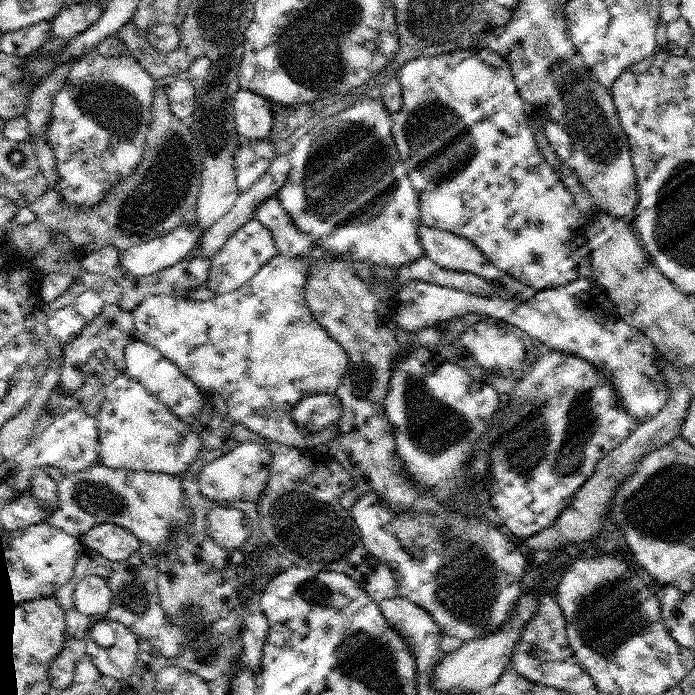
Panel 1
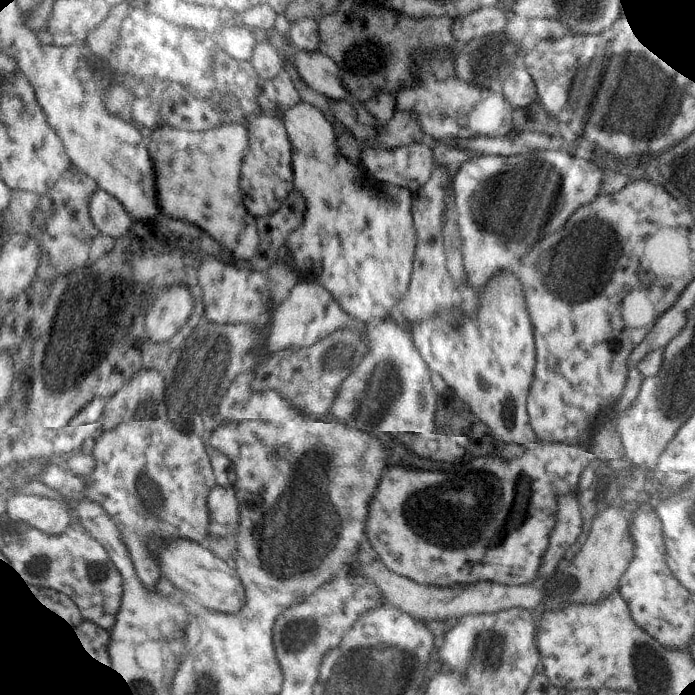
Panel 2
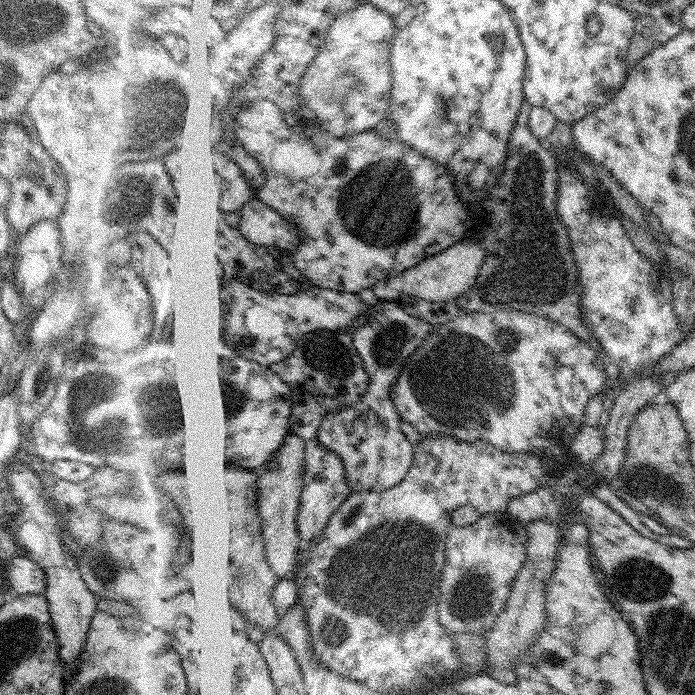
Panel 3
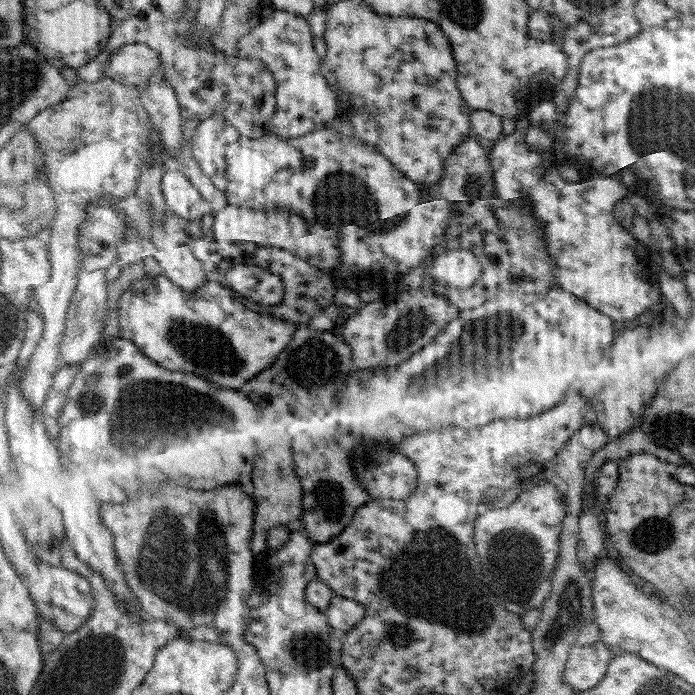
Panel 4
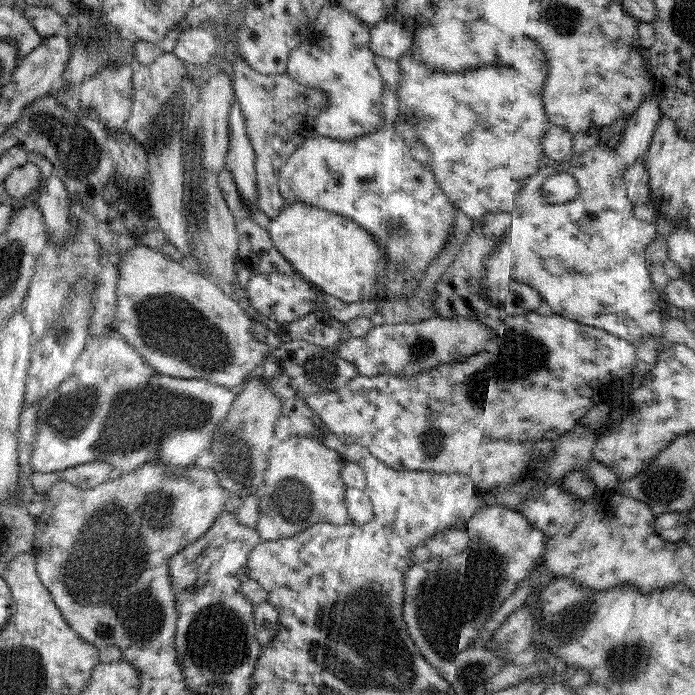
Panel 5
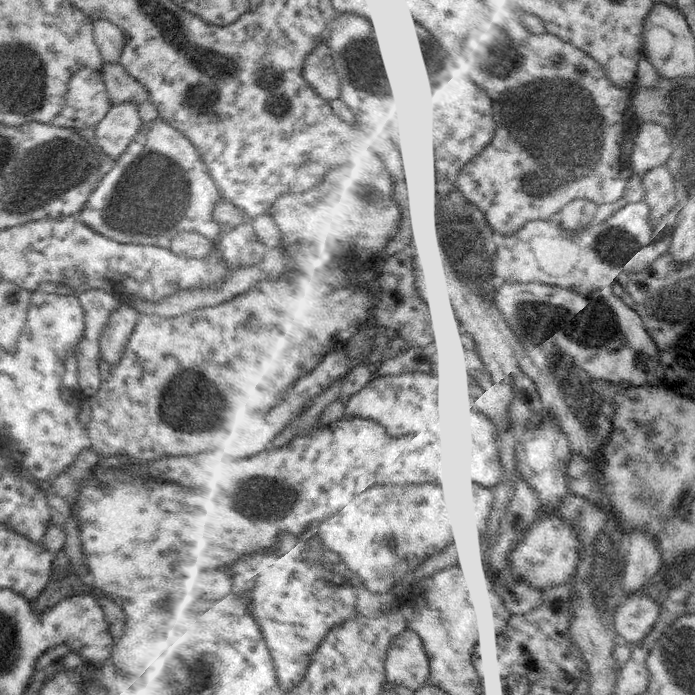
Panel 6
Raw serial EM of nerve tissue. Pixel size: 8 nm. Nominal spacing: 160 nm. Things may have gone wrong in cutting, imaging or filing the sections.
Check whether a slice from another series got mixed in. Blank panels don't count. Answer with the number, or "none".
none

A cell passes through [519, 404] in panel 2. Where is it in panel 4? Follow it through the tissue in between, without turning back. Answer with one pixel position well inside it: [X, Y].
[363, 215]

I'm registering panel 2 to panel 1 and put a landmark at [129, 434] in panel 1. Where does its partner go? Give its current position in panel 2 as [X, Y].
[202, 161]

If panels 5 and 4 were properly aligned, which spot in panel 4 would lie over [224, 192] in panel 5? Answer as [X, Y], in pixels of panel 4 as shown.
[172, 197]

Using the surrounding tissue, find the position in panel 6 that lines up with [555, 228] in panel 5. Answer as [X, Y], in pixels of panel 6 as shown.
[182, 538]

